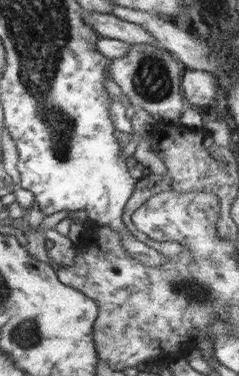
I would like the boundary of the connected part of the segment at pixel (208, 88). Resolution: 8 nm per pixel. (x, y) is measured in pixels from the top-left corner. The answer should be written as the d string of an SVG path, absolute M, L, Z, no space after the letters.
M186 71L182 77L182 92L187 104L213 105L219 80L207 71Z

